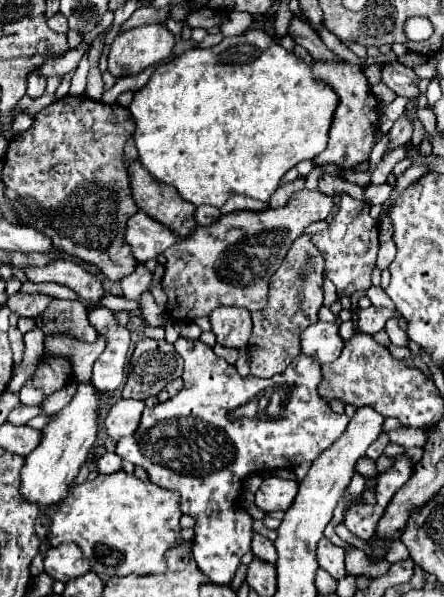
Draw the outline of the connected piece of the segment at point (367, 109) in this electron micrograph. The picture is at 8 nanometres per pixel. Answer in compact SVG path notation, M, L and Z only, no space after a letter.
M338 60L338 62L314 62L312 64L312 74L330 86L340 102L334 110L334 118L330 124L328 132L328 146L318 158L314 158L314 164L338 164L342 168L350 168L354 164L360 164L366 160L372 152L374 146L374 136L378 130L378 102L366 82L362 78L362 70L358 64L350 64L348 60Z

